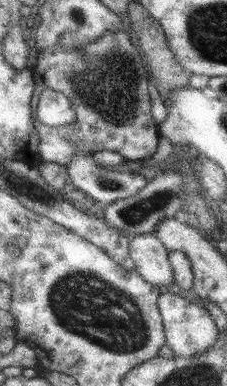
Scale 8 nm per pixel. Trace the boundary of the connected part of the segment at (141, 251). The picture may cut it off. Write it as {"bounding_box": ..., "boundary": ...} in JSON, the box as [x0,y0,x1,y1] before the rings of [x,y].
{"bounding_box":[130,233,176,292],"boundary":[[[153,233],[141,234],[132,239],[130,257],[135,271],[145,278],[149,285],[159,286],[163,292],[176,284],[170,254],[162,240]]]}

